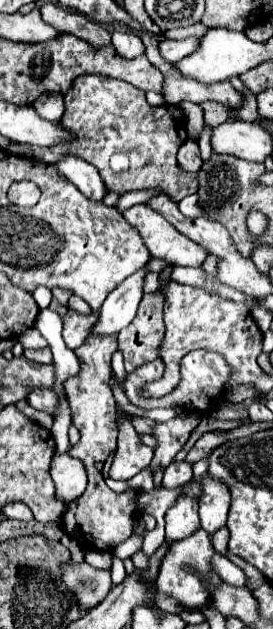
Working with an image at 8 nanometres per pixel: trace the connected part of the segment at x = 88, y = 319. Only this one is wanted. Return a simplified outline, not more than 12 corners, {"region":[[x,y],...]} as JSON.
{"region":[[68,310],[64,342],[78,348],[90,336],[98,314]]}

